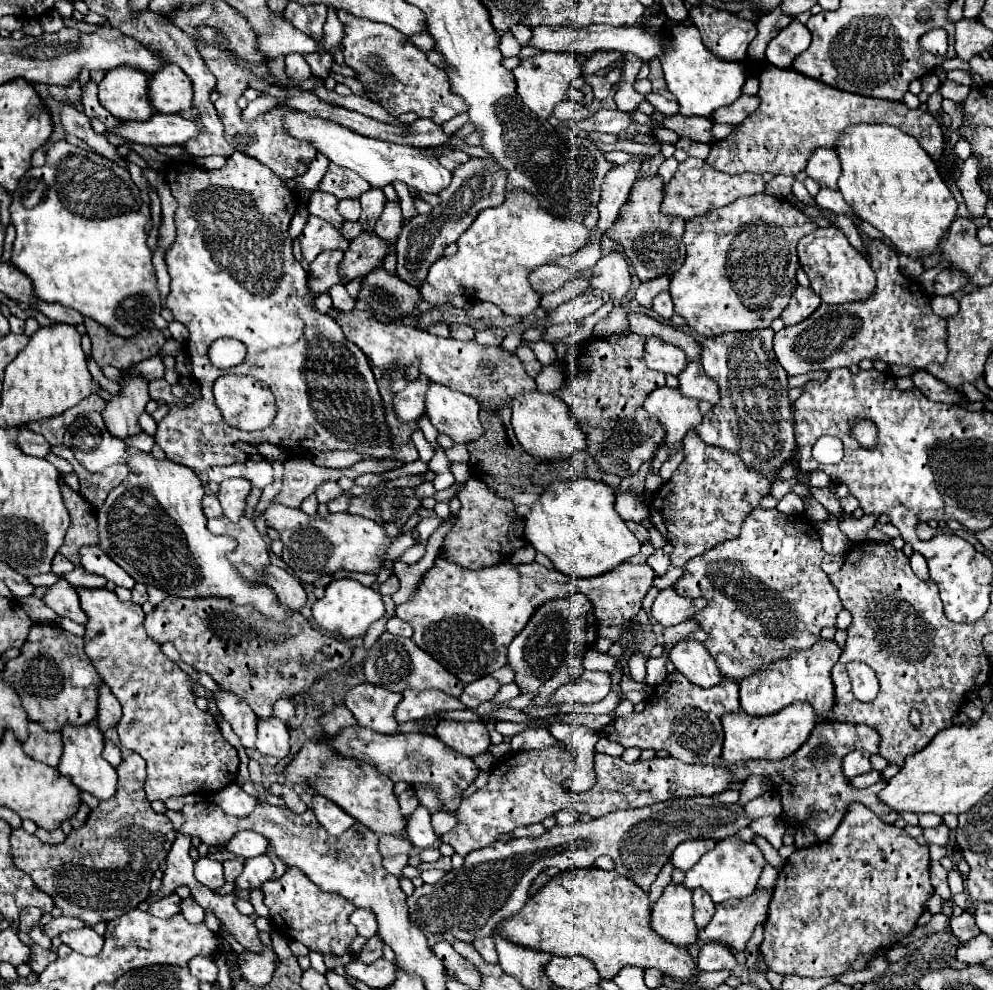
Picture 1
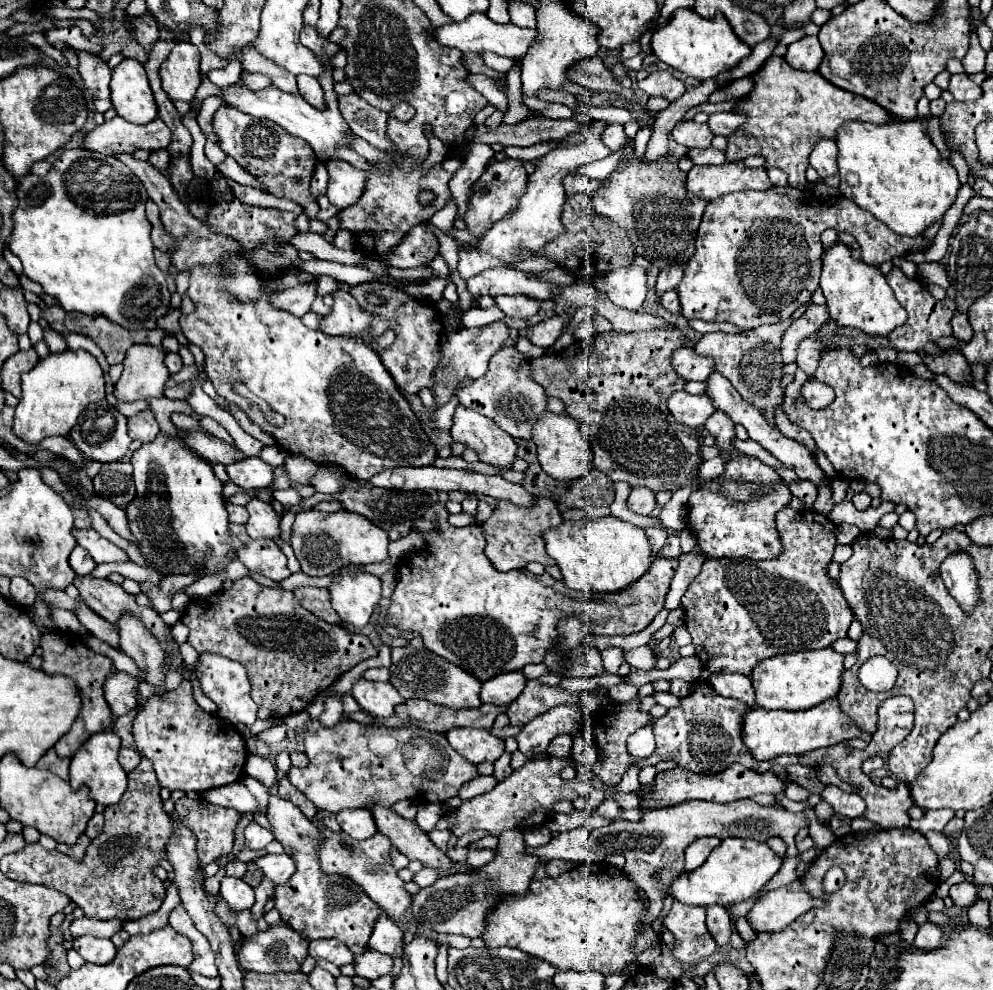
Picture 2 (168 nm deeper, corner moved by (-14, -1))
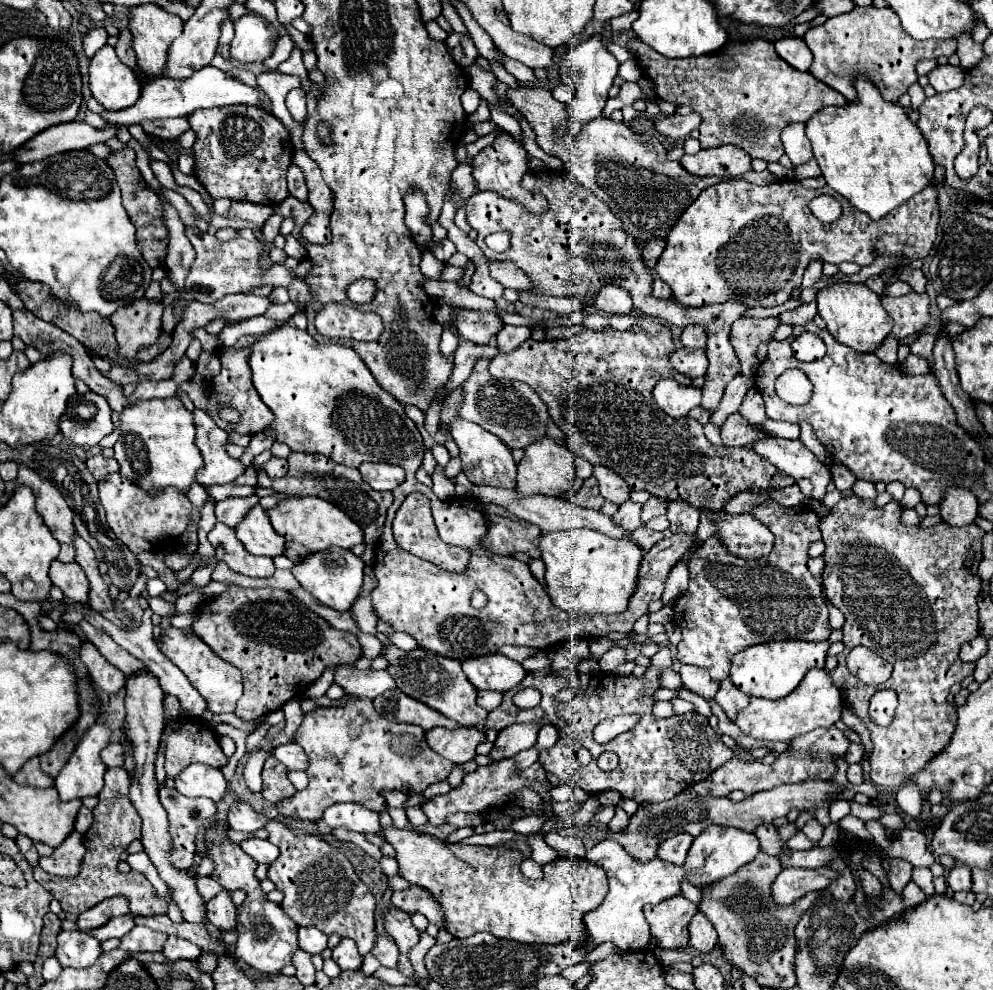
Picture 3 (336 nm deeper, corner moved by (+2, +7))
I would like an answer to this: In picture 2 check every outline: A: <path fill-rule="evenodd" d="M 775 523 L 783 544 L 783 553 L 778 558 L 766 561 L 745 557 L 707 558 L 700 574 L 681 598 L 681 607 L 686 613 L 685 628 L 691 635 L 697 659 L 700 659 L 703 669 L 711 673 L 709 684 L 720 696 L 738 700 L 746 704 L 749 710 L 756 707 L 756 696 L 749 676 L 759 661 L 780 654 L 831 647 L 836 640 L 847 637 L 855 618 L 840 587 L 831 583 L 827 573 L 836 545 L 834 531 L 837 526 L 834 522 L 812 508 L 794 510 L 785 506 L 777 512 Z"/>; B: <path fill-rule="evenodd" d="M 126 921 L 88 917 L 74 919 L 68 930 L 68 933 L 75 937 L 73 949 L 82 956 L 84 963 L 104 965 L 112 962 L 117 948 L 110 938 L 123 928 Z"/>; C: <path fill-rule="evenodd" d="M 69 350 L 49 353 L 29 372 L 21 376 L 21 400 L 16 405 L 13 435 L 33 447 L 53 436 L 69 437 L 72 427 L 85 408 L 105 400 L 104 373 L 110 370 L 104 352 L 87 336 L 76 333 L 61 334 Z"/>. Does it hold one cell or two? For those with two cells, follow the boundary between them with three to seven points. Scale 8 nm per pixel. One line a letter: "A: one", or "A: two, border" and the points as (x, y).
A: two, border (711, 673), (737, 672), (748, 676)
B: two, border (75, 937), (89, 934), (109, 939)
C: two, border (69, 349), (81, 348), (88, 351), (95, 358), (103, 373)

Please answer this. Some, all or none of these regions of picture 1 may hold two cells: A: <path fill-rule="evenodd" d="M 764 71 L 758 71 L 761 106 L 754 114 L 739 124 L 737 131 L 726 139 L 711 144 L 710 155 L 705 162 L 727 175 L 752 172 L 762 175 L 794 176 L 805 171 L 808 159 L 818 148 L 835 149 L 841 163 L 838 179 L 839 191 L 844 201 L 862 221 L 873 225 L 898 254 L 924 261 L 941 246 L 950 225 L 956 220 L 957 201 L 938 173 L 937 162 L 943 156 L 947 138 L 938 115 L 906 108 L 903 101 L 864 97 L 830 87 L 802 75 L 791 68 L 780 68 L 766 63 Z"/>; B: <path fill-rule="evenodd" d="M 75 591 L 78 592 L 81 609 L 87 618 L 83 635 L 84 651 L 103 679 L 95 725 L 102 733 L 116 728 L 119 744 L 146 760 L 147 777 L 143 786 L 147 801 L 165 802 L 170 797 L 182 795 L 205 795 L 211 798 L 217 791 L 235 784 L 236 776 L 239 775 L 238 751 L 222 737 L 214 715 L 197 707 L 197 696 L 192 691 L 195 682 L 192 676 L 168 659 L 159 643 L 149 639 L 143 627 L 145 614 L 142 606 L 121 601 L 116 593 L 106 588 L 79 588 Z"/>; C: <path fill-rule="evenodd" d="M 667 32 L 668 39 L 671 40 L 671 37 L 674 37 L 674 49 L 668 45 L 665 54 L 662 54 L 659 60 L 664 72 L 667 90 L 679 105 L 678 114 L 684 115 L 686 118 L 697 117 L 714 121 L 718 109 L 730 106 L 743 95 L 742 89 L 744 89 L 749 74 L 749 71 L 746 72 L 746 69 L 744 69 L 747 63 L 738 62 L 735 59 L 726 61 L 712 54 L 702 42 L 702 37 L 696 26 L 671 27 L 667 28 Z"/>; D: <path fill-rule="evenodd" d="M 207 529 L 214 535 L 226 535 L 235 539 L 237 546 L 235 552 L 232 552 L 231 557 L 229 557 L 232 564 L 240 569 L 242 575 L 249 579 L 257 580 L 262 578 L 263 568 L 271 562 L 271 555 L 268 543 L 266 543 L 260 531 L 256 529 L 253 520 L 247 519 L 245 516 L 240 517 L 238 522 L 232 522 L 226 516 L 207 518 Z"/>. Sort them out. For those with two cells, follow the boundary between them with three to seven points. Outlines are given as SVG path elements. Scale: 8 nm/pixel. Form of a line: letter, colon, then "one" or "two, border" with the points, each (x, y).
A: two, border (835, 149), (837, 139), (852, 124), (864, 122), (887, 123), (908, 132), (936, 162)
B: two, border (103, 681), (120, 705), (121, 715), (115, 727)
C: one
D: one

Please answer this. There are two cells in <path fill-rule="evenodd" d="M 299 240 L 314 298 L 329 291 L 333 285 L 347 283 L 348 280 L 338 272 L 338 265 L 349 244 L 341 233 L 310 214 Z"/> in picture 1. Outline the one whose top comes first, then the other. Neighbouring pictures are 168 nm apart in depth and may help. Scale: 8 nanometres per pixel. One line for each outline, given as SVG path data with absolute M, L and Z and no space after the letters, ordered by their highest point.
M311 214L299 240L306 265L314 262L322 251L334 248L346 250L349 244L349 241L344 239L341 233L334 230L329 223Z
M343 248L322 251L315 261L307 265L309 287L316 298L320 293L329 291L333 285L346 284L348 280L339 275L338 265L344 256Z

